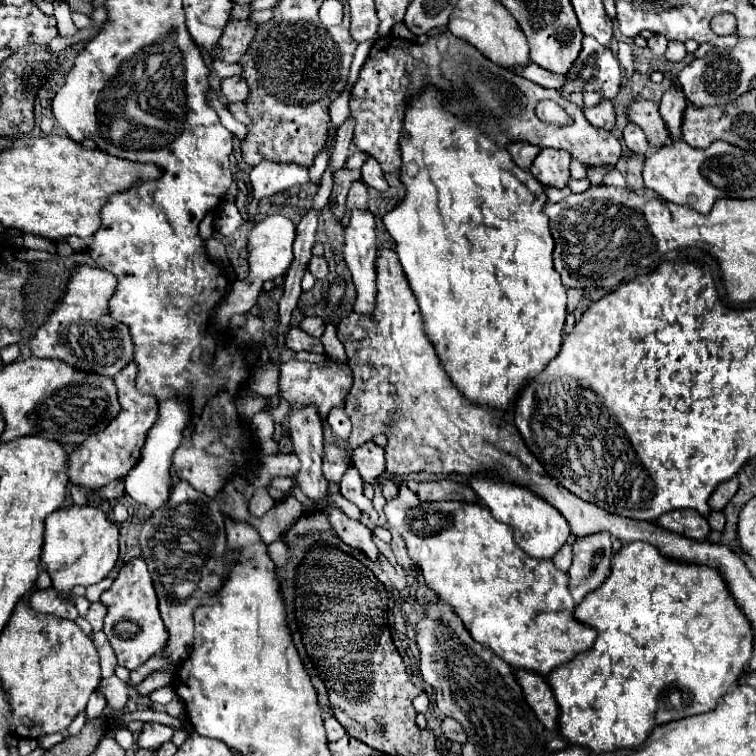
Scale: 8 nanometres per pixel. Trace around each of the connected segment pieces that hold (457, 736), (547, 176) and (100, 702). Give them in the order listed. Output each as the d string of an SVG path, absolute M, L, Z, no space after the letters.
M443 718L443 722L441 722L441 732L443 732L443 736L447 736L449 740L453 740L453 742L463 742L463 740L467 740L467 732L463 732L463 728L459 728L459 724L455 724L455 720L453 718Z
M543 148L529 170L545 186L565 188L569 182L569 162L571 154L567 150Z
M95 690L93 694L91 694L91 698L89 698L89 702L87 702L87 718L91 720L91 718L97 718L97 716L101 716L103 712L105 712L105 706L107 706L107 700L105 700L105 696L99 692L99 690Z

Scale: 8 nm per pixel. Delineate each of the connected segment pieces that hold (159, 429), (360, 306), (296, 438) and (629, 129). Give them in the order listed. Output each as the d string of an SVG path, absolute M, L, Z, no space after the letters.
M165 400L159 404L159 418L147 436L141 460L125 476L125 494L133 498L137 504L145 504L149 510L155 510L167 502L167 496L171 492L171 476L169 476L171 456L179 446L179 440L183 440L183 428L187 428L189 420L191 420L191 408L189 404L183 404L183 400Z
M351 210L349 226L345 228L343 258L357 286L357 300L353 310L371 314L375 306L375 258L377 258L375 220L369 210Z
M315 404L293 408L289 420L289 432L293 440L293 452L301 460L301 470L295 484L315 502L323 500L329 492L329 482L321 472L323 454L323 420Z
M628 125L623 130L623 140L625 140L625 144L627 144L631 154L645 156L649 152L649 144L647 144L645 132L637 125L635 125L635 128L632 125Z

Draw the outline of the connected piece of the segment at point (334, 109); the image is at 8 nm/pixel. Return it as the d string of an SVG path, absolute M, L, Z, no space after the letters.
M349 86L343 88L343 92L339 94L339 98L335 98L331 104L329 104L329 126L331 128L339 128L347 118L349 118L349 98L351 98L351 90Z

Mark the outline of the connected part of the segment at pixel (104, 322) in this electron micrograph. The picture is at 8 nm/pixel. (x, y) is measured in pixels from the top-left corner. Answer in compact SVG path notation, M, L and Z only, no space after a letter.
M79 266L71 272L67 292L57 304L55 312L31 338L31 350L39 358L59 358L75 364L87 372L99 372L117 376L123 364L131 362L131 338L123 324L115 324L107 312L111 294L115 292L117 280L107 270Z

